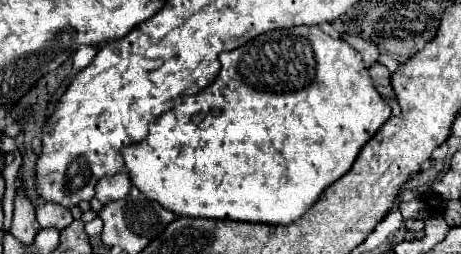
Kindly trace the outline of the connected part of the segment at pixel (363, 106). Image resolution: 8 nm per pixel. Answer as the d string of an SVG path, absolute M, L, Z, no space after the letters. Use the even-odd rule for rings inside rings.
M294 26L284 30L272 30L264 36L258 36L244 46L222 52L220 54L220 74L218 78L204 88L202 92L188 96L184 102L176 104L170 112L162 114L156 122L150 124L150 132L144 140L122 148L124 166L132 184L150 200L162 204L166 210L174 212L176 216L192 216L192 218L222 218L222 220L240 220L240 222L262 222L262 224L288 224L298 220L302 212L308 212L312 204L320 200L324 190L342 178L354 164L362 146L378 132L378 128L390 118L390 106L386 100L376 92L372 78L362 62L358 50L354 50L344 40L334 40L322 32L320 26Z

